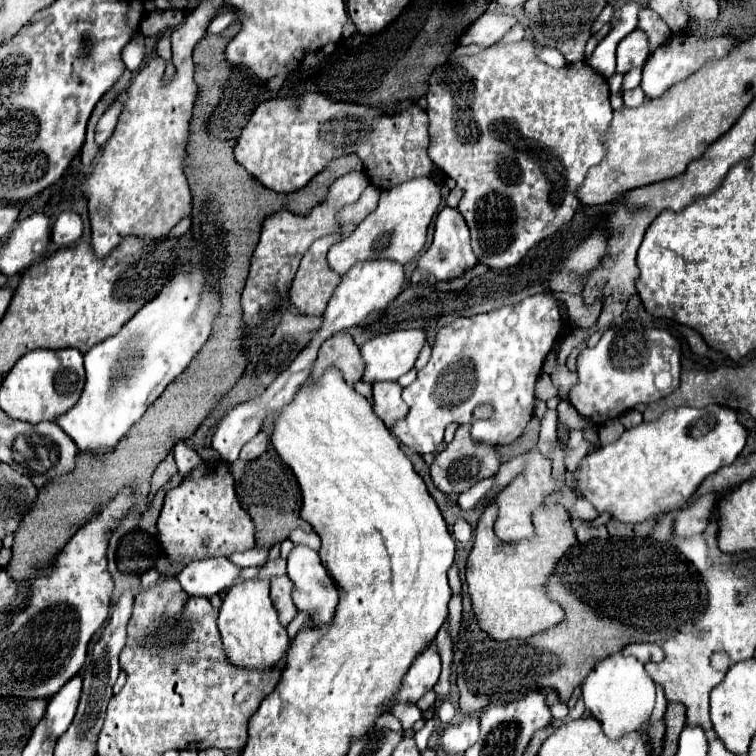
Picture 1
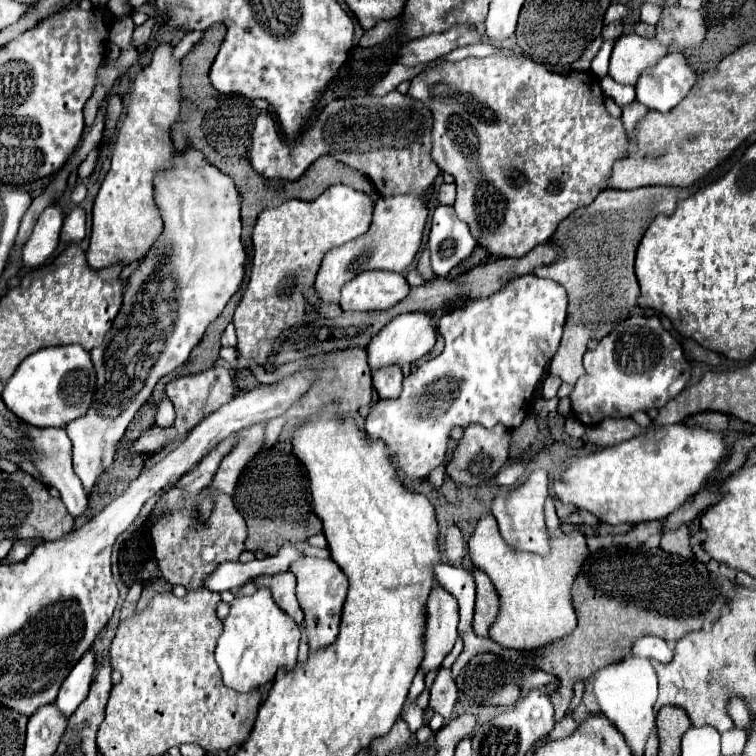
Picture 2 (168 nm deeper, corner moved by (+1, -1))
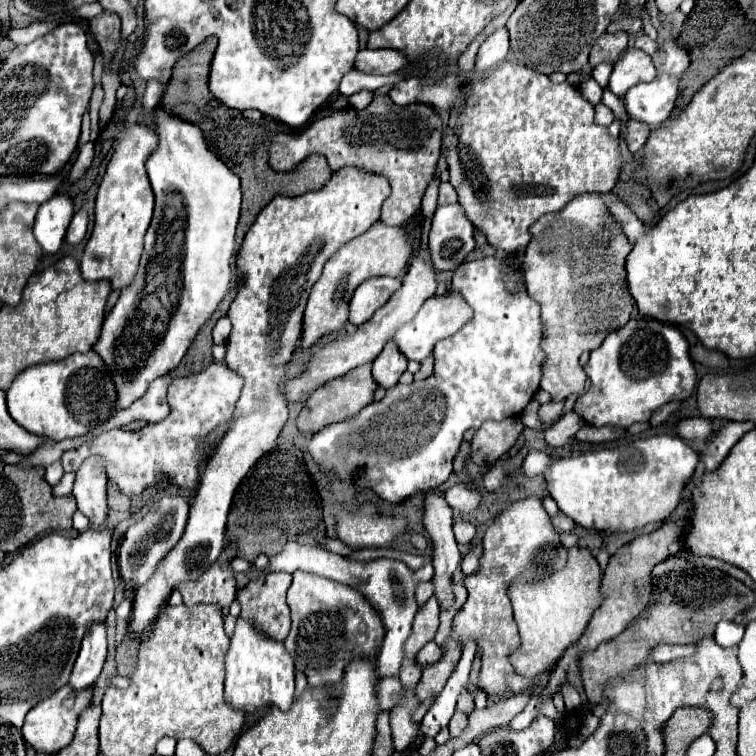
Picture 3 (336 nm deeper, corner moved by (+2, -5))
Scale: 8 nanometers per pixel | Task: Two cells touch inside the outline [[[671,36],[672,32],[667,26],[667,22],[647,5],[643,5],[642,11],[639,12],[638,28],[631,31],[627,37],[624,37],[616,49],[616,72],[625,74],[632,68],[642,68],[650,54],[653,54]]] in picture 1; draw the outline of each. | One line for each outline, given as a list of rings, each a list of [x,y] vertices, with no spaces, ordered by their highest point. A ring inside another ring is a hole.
[[[643,5],[642,11],[639,12],[638,29],[645,31],[647,35],[649,54],[653,54],[660,45],[663,45],[672,36],[667,22],[647,5]]]
[[[634,29],[619,42],[616,49],[616,72],[625,74],[632,68],[642,68],[650,57],[645,31]]]

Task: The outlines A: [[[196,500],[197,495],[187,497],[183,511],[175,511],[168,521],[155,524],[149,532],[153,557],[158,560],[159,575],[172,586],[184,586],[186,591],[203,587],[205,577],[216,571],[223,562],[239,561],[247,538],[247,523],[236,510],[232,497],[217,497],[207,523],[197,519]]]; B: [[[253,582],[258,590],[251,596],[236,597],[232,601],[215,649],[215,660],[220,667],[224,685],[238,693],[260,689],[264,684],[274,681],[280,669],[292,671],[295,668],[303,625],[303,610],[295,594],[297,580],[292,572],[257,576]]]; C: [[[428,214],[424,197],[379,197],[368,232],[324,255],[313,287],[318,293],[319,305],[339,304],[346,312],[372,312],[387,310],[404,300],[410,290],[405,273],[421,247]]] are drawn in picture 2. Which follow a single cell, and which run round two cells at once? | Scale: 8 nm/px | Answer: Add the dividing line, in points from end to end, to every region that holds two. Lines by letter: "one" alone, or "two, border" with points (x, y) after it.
A: one
B: two, border (258, 589), (264, 587), (269, 592), (273, 601), (301, 626)
C: two, border (404, 274), (385, 269), (362, 271), (352, 277), (341, 288), (339, 303)

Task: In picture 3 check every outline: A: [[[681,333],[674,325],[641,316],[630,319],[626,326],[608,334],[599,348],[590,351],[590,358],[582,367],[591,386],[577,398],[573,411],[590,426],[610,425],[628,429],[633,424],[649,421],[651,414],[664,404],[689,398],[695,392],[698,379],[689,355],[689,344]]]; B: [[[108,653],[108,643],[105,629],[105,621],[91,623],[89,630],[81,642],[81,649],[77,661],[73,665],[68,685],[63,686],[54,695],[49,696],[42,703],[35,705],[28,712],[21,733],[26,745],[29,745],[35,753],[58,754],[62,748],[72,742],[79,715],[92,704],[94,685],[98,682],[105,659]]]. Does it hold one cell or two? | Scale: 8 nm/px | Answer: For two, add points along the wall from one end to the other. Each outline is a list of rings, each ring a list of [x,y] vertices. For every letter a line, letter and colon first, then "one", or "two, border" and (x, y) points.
A: one
B: two, border (68, 685), (73, 691), (81, 691), (88, 687), (93, 687)

